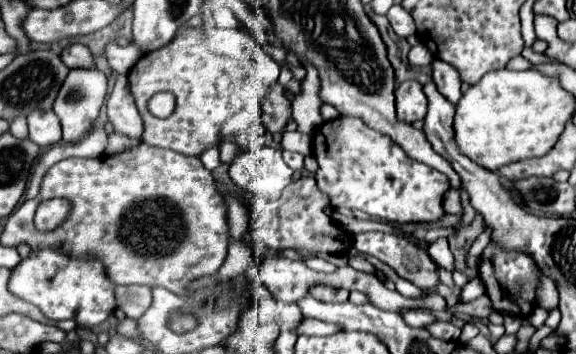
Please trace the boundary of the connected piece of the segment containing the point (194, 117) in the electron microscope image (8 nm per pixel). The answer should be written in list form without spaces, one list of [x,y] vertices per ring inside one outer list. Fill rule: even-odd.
[[[181,28],[181,32],[163,48],[141,56],[129,72],[131,92],[145,122],[143,142],[159,148],[169,148],[187,156],[199,156],[207,148],[219,144],[221,126],[233,114],[231,92],[237,76],[249,74],[237,58],[227,58],[209,52],[203,44],[203,28]],[[155,92],[173,92],[175,110],[169,118],[157,118],[147,110],[147,102]]]

